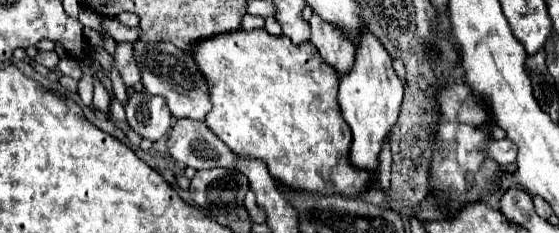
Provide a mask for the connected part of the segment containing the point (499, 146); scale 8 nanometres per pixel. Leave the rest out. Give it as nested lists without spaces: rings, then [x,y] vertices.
[[[506,139],[488,141],[486,143],[486,153],[494,161],[498,161],[498,165],[510,165],[510,163],[516,161],[516,147],[510,141],[506,141]]]

